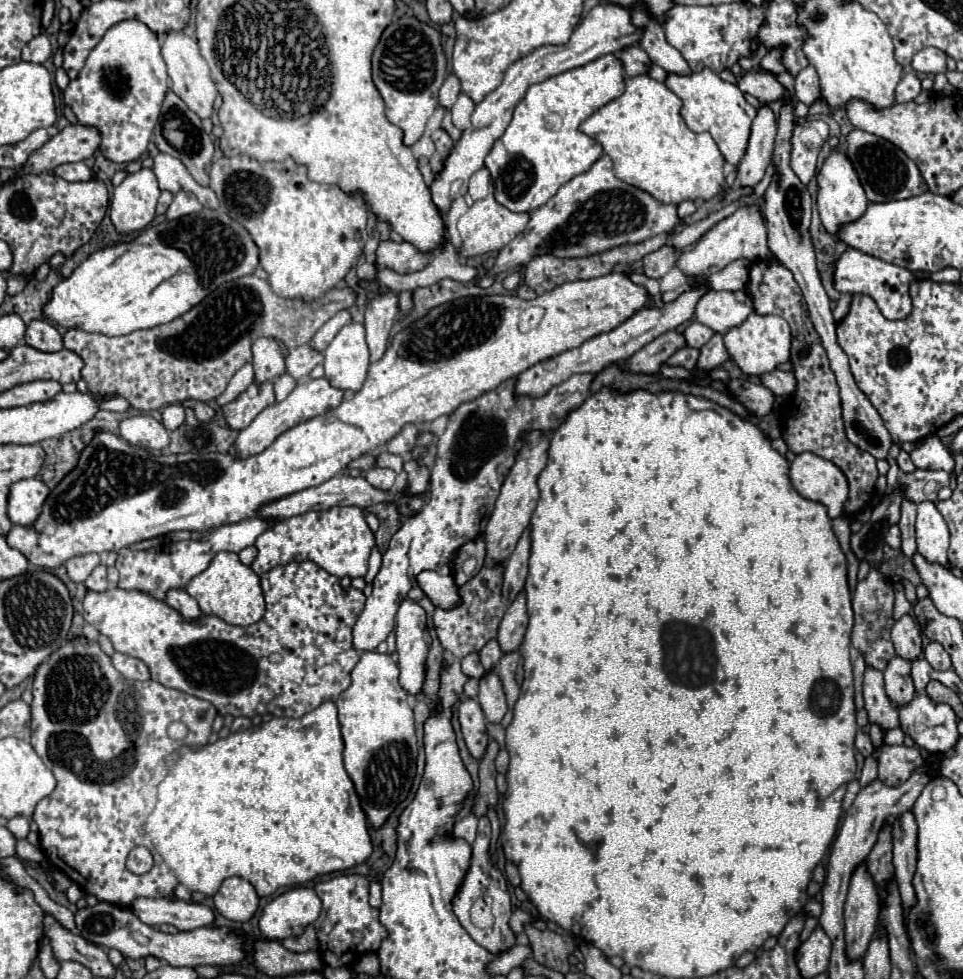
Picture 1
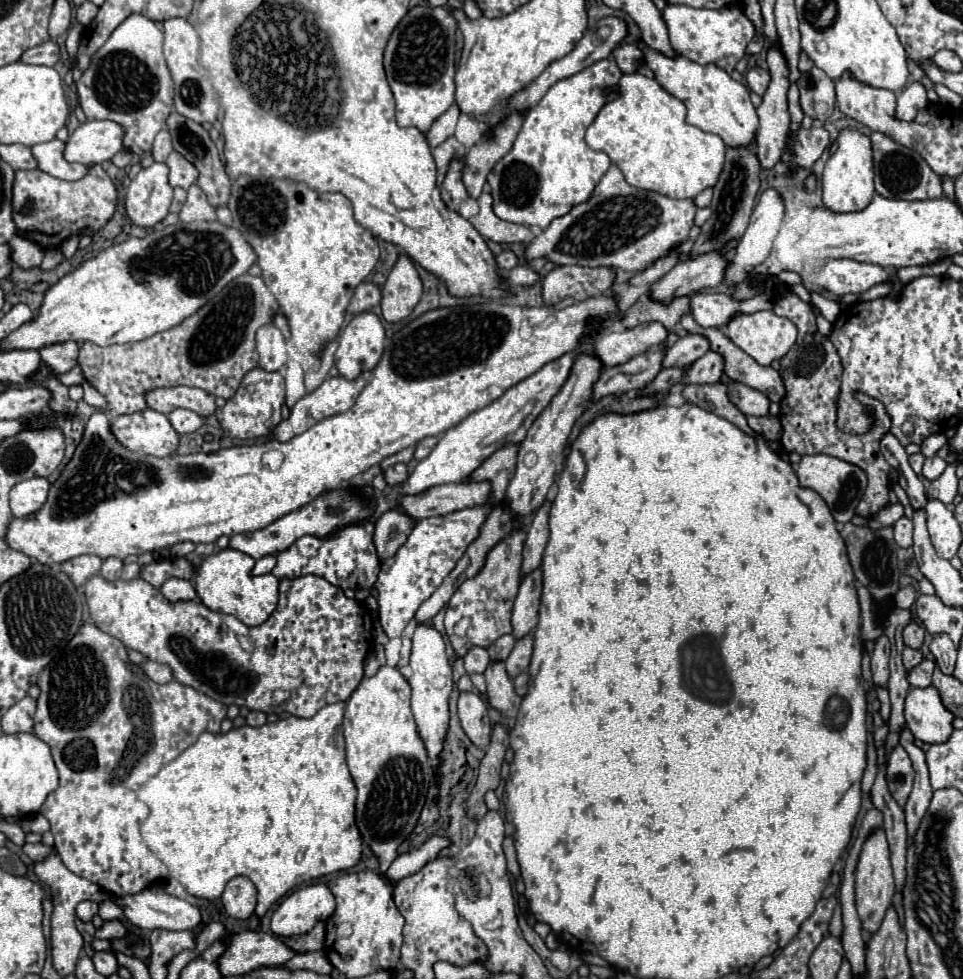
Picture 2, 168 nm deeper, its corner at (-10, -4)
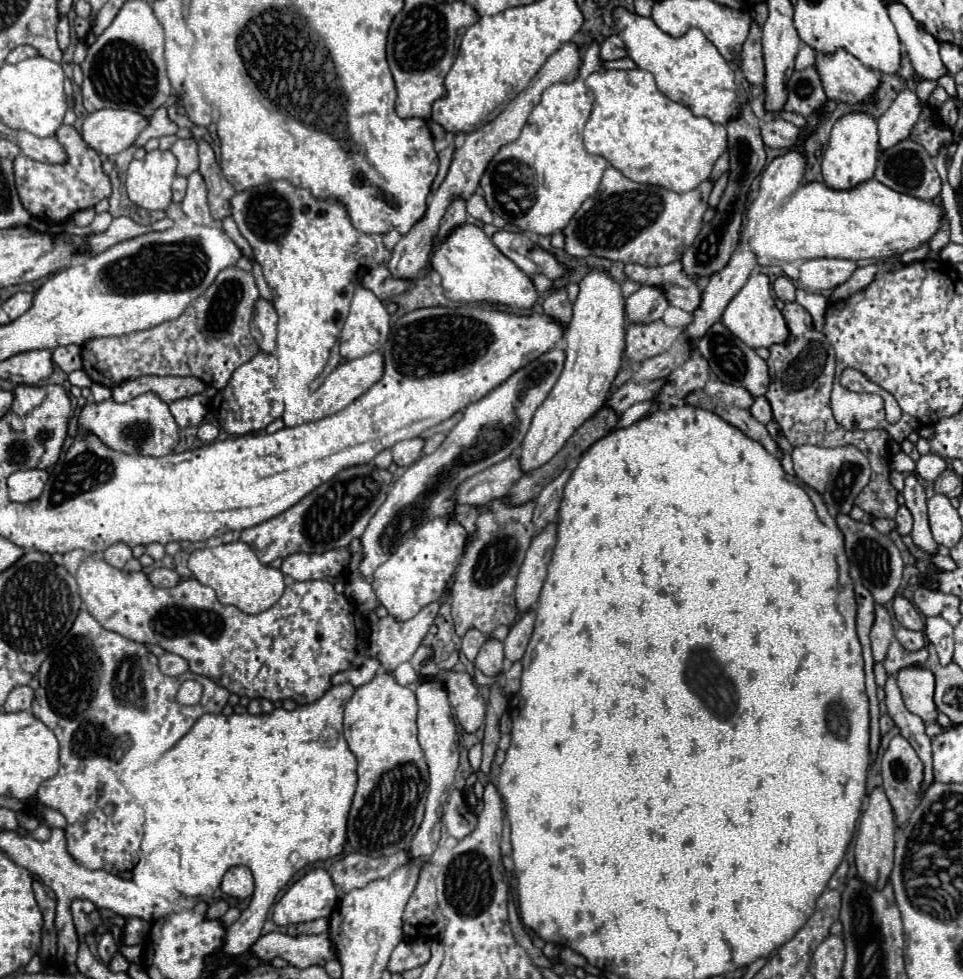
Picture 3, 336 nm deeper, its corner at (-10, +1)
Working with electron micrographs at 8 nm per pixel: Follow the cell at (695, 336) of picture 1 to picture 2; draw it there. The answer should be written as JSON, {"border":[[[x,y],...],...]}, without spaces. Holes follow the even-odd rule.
{"border":[[[687,333],[681,337],[665,355],[663,367],[685,367],[695,363],[699,357],[703,357],[709,351],[707,337],[699,333]]]}

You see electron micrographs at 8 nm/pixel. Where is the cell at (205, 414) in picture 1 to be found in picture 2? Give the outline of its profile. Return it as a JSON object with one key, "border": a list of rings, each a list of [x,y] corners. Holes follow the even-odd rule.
{"border":[[[169,387],[169,389],[153,389],[147,393],[147,405],[159,413],[171,413],[177,407],[191,409],[201,417],[209,417],[215,413],[215,397],[197,387]]]}

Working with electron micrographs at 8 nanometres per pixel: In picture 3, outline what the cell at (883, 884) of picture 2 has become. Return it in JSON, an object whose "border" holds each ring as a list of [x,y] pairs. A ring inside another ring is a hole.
{"border":[[[877,786],[869,794],[867,810],[861,816],[859,832],[855,840],[855,864],[859,878],[875,888],[883,888],[893,870],[893,848],[895,848],[895,826],[893,826],[893,808],[883,792],[883,786]]]}

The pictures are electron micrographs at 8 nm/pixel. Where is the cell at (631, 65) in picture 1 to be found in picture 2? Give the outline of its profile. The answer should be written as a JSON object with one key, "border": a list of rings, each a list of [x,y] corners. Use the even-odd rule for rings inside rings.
{"border":[[[629,43],[619,45],[613,51],[613,57],[615,57],[615,61],[617,61],[617,65],[623,73],[635,73],[645,63],[643,61],[643,51],[637,45],[629,45]]]}

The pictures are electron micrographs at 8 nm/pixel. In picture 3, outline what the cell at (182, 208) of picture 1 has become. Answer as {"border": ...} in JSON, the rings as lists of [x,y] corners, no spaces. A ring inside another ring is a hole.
{"border":[[[193,172],[189,178],[189,186],[187,186],[187,194],[181,202],[183,212],[195,222],[195,224],[203,224],[203,226],[219,226],[219,220],[213,220],[209,214],[209,206],[207,206],[207,186],[205,180],[199,172]]]}

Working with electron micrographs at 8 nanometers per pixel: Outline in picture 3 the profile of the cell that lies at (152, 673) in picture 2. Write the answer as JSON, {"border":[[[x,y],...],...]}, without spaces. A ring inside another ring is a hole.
{"border":[[[167,652],[167,654],[163,654],[159,658],[159,668],[161,668],[161,672],[165,676],[179,676],[179,674],[183,674],[183,672],[189,670],[189,664],[181,656]]]}

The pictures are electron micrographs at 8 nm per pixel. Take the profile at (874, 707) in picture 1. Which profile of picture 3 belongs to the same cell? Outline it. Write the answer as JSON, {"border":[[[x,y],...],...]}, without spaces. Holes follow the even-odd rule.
{"border":[[[875,604],[875,622],[871,628],[871,648],[873,648],[875,662],[881,662],[885,658],[891,638],[893,638],[891,614],[883,604]]]}

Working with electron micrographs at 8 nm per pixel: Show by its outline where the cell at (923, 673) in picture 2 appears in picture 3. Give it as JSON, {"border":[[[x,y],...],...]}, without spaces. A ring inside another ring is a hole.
{"border":[[[891,640],[889,644],[889,652],[883,660],[883,666],[887,670],[887,674],[897,674],[901,668],[913,666],[913,664],[925,664],[925,660],[929,657],[928,651],[921,648],[919,652],[907,652],[905,648],[901,648],[901,644],[897,640]]]}

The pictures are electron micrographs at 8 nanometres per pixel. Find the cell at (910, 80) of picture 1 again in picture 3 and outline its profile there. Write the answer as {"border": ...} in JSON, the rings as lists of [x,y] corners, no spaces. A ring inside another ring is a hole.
{"border":[[[903,90],[891,104],[891,108],[877,120],[879,122],[879,150],[895,146],[899,140],[909,138],[913,126],[921,114],[921,102],[915,92]]]}

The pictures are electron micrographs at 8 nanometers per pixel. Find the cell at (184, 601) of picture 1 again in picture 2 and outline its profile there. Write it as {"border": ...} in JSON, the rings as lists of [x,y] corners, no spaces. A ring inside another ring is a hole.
{"border":[[[169,579],[169,581],[165,581],[163,587],[161,587],[161,593],[173,603],[175,601],[193,601],[193,599],[197,599],[195,587],[185,579]]]}

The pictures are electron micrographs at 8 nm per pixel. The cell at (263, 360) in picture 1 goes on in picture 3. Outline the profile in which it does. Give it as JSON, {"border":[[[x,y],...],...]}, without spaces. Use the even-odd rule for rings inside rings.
{"border":[[[259,298],[255,302],[251,334],[263,352],[273,354],[273,350],[277,348],[277,312],[269,300]]]}

